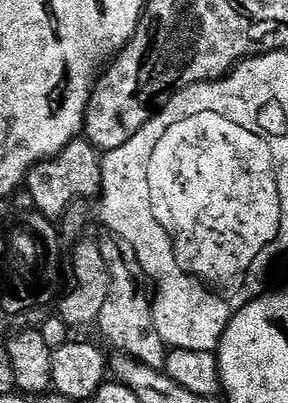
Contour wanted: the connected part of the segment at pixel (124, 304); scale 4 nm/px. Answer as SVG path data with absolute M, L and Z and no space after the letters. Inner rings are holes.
M104 233L98 239L100 253L104 262L108 263L109 293L105 296L102 304L102 311L98 320L98 328L104 334L105 339L114 347L115 350L124 355L129 355L142 365L147 367L163 368L164 360L168 357L169 348L162 341L158 329L154 325L152 316L152 299L136 284L137 272L133 264L124 260L125 248L119 239L111 233Z

